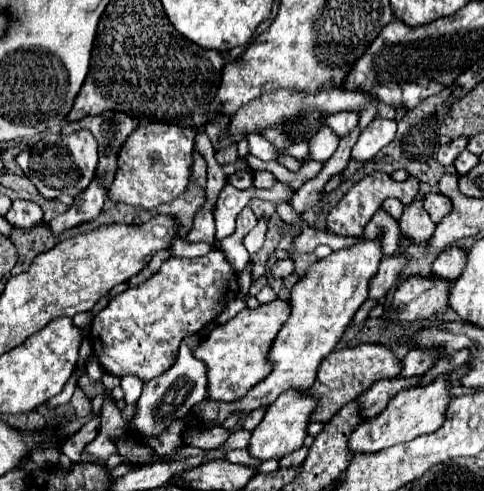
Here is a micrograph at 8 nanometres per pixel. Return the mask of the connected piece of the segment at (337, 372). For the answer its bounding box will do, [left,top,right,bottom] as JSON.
[310,345,400,423]

